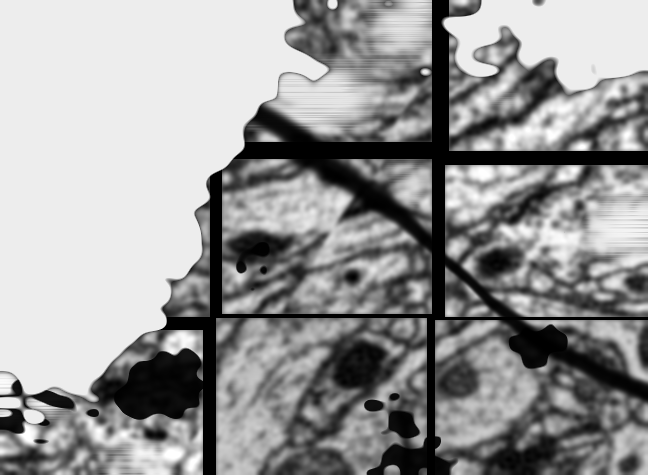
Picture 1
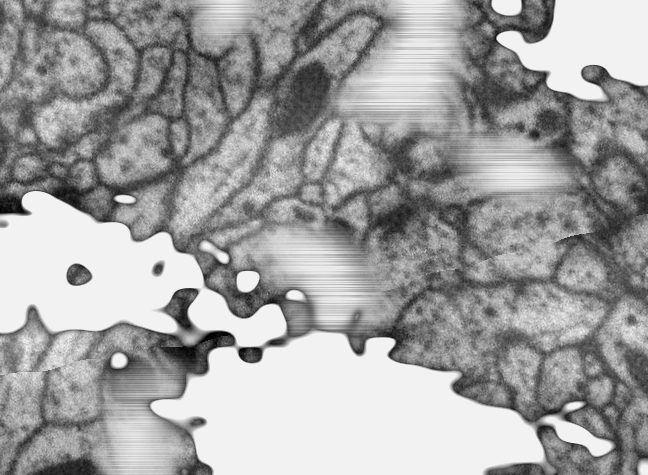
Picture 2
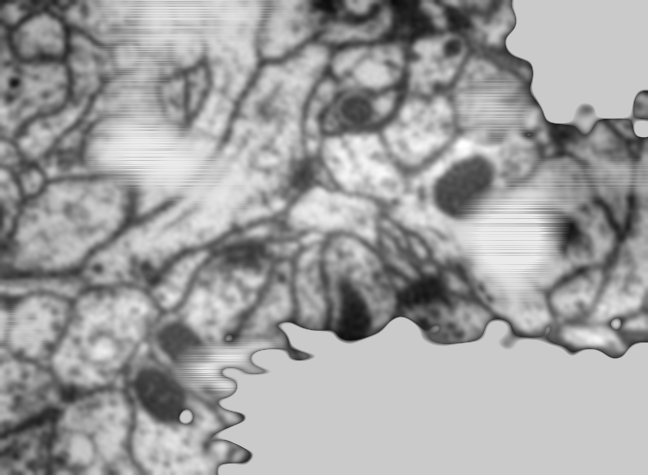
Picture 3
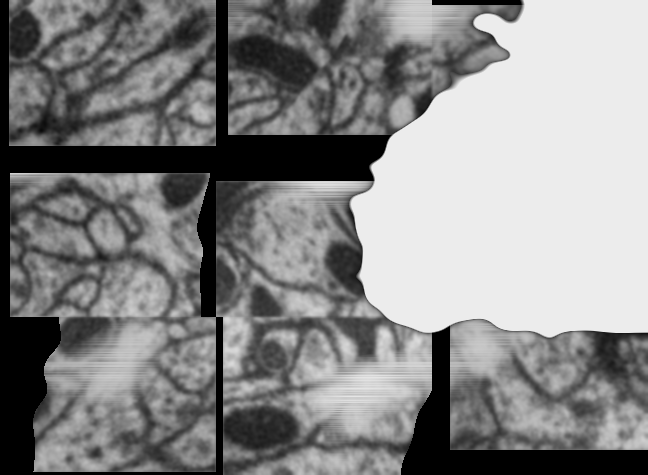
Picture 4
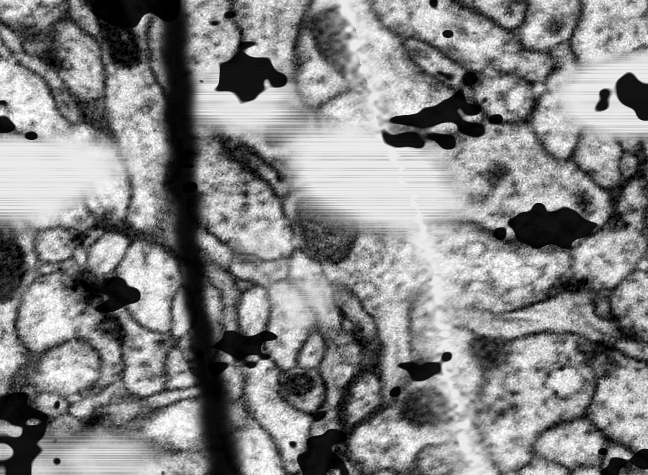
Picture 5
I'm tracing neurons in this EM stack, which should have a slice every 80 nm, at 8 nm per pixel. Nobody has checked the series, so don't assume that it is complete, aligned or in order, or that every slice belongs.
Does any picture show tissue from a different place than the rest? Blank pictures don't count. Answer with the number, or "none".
1

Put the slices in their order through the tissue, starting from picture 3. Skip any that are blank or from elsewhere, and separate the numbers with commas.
3, 4, 2, 5

